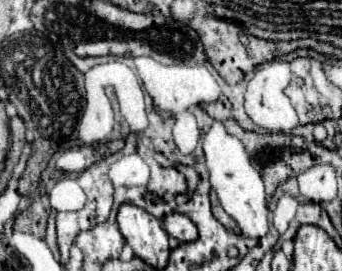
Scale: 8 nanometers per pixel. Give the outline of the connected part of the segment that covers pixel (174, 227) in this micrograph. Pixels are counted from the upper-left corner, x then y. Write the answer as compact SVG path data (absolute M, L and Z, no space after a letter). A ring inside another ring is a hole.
M169 213L163 217L163 227L169 235L179 239L181 243L185 241L195 241L197 239L197 227L195 223L183 215L183 213Z

